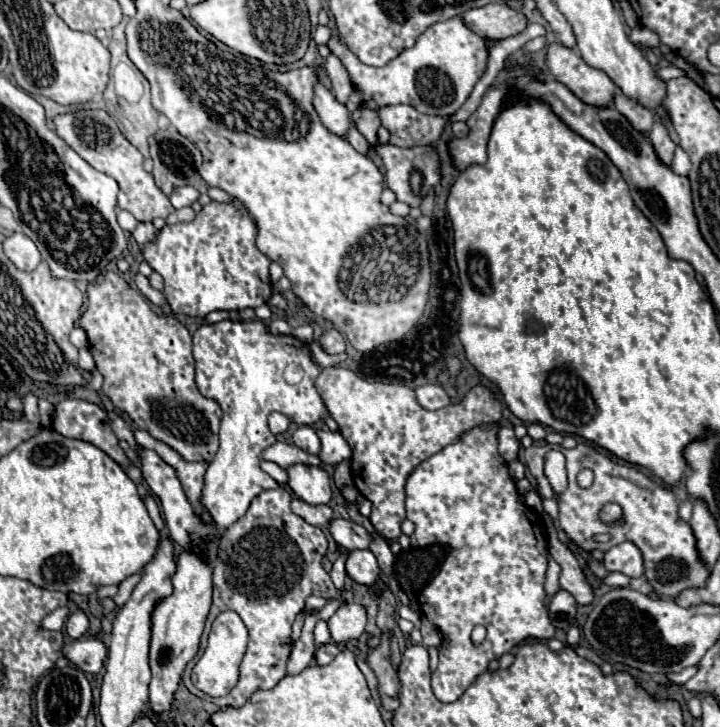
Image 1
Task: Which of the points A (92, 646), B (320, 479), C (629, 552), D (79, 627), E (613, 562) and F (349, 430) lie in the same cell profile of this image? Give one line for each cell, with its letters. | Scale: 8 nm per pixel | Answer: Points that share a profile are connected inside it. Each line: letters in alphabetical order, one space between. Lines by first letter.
A
B
C E
D
F

